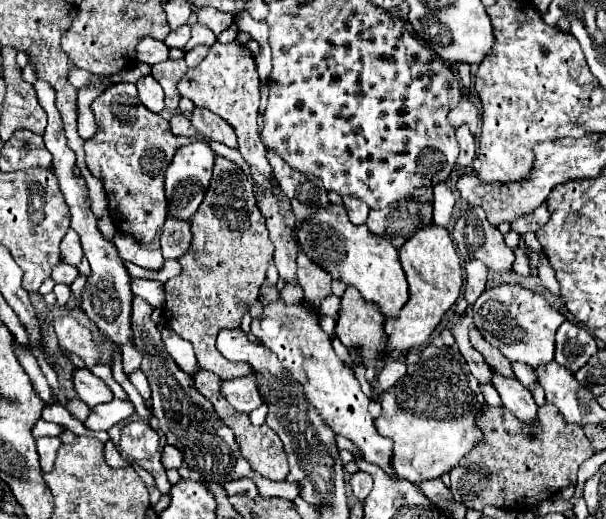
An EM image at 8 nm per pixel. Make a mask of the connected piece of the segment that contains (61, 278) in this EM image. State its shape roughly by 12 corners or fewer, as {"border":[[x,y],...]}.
{"border":[[61,262],[51,278],[57,284],[71,286],[79,270]]}

